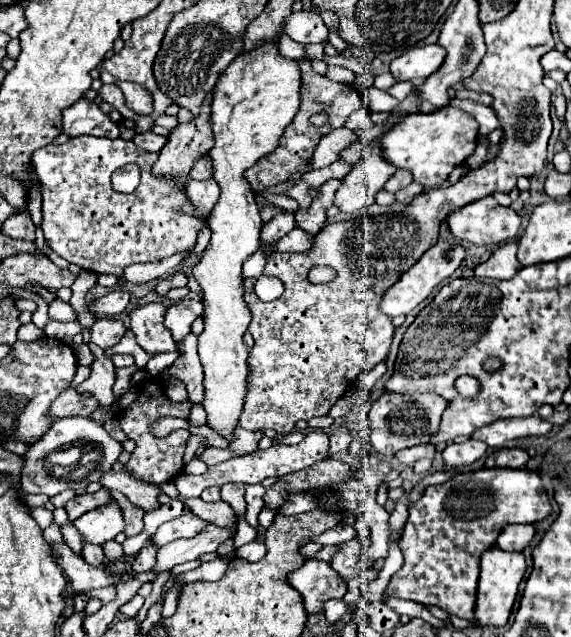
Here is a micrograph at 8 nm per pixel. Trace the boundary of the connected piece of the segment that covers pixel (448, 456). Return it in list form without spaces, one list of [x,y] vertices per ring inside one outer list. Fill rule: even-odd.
[[[467,439],[463,443],[451,443],[443,451],[443,461],[449,469],[461,469],[465,465],[475,463],[479,457],[483,457],[487,451],[487,445],[483,441]]]

